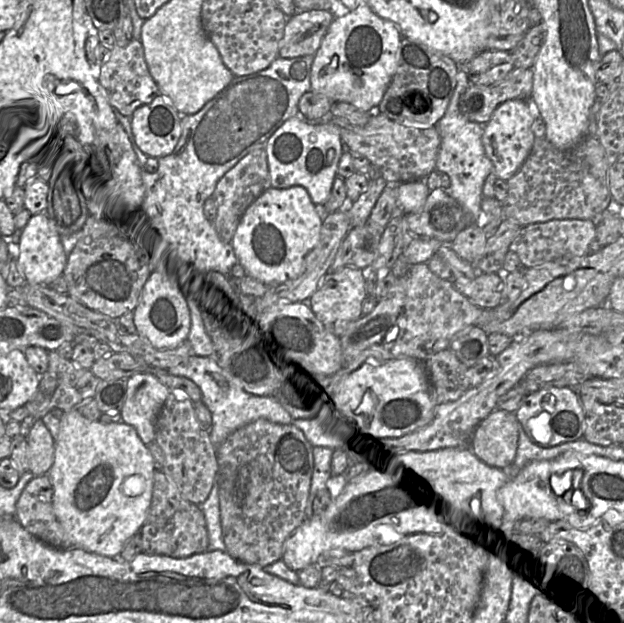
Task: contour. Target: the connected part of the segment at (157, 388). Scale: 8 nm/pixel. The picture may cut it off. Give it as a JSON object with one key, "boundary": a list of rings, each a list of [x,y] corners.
{"boundary":[[[151,372],[136,373],[127,379],[126,397],[119,414],[121,421],[131,425],[145,445],[150,444],[155,439],[155,421],[169,391]]]}

